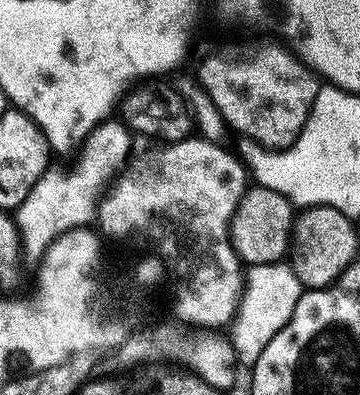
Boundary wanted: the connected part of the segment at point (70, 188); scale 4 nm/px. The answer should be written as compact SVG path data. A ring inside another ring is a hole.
M107 118L91 130L81 145L82 172L72 176L66 172L47 170L39 178L36 186L28 190L28 198L24 198L16 210L18 231L27 249L30 247L35 254L41 254L59 236L73 228L89 225L95 219L100 195L119 169L131 159L130 139L132 133L121 119Z

